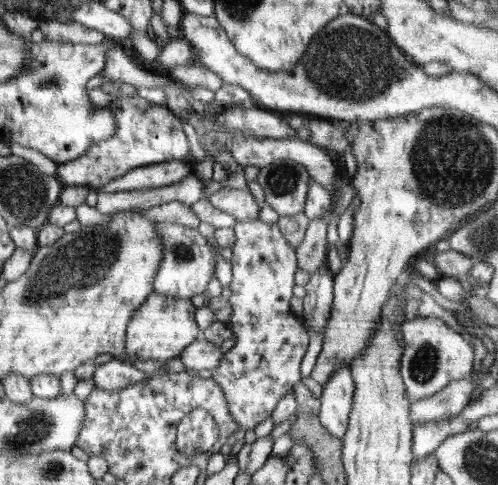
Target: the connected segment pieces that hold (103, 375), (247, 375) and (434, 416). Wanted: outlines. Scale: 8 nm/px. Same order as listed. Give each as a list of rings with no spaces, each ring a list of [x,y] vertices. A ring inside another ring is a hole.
[[[115,358],[95,367],[93,373],[95,386],[107,391],[119,391],[130,383],[146,379],[146,373],[135,368],[130,362],[117,361]]]
[[[259,219],[237,221],[234,224],[235,243],[232,250],[231,293],[227,298],[232,307],[232,314],[226,322],[232,331],[236,344],[224,354],[220,364],[211,370],[214,382],[222,388],[229,411],[237,424],[238,440],[234,451],[245,444],[246,430],[254,429],[257,424],[271,416],[276,405],[286,394],[293,392],[294,384],[301,380],[301,365],[309,347],[309,334],[302,318],[295,316],[290,309],[290,298],[294,288],[294,272],[297,269],[295,249],[285,239],[278,224],[266,224]]]
[[[471,376],[449,382],[431,398],[411,404],[411,422],[416,425],[420,422],[446,420],[456,416],[469,404],[472,391],[477,387],[482,388],[480,384],[475,384]]]

